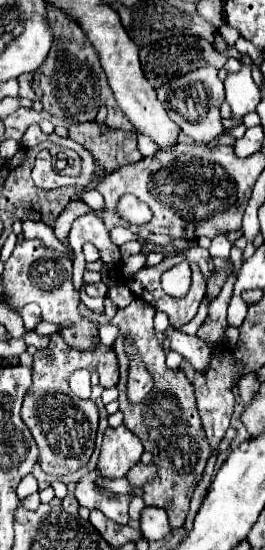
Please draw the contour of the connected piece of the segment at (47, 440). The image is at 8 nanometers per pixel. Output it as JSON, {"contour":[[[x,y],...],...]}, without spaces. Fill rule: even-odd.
{"contour":[[[52,334],[50,346],[34,354],[32,386],[26,392],[22,404],[22,420],[24,424],[28,424],[40,448],[38,462],[42,470],[52,476],[80,470],[82,466],[88,464],[94,450],[94,440],[98,430],[98,408],[92,400],[74,398],[74,394],[66,384],[66,376],[72,374],[76,368],[86,368],[90,372],[96,372],[99,384],[105,389],[116,386],[119,380],[118,360],[110,346],[98,344],[92,352],[80,352],[76,348],[68,348],[64,340],[60,340],[60,336]]]}

